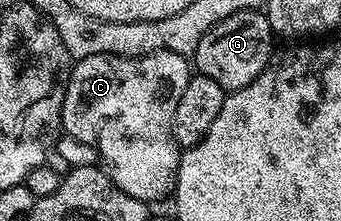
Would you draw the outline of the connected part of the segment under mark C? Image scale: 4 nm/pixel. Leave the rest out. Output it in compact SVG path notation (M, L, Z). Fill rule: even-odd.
M166 49L148 53L146 57L82 57L72 66L65 88L62 130L85 145L97 145L98 155L105 160L105 172L127 195L146 203L161 201L168 193L170 196L174 192L177 183L181 153L177 140L173 138L173 120L175 107L179 107L179 99L190 76L191 65L187 58Z

